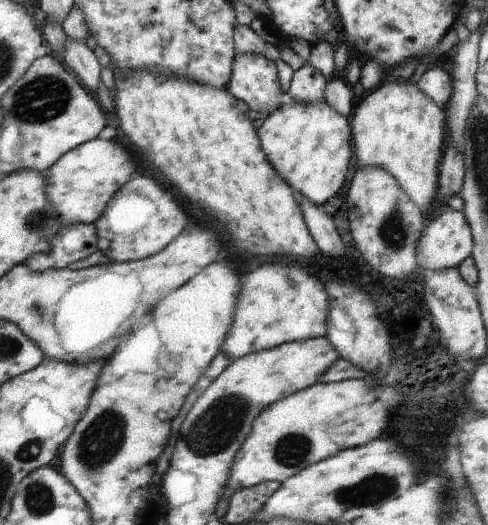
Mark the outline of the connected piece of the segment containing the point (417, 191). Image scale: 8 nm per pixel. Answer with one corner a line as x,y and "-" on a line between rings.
388,82
377,87
351,114
352,151
362,167
387,169
407,197
425,213
436,199
443,150
447,139
446,111
435,105
416,83

